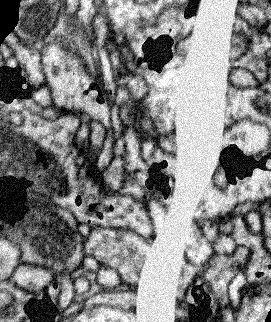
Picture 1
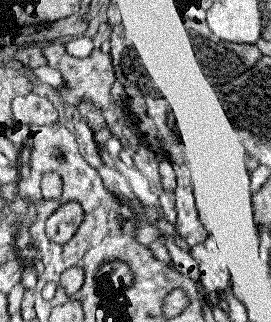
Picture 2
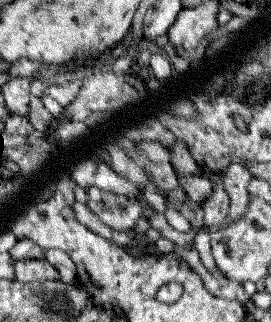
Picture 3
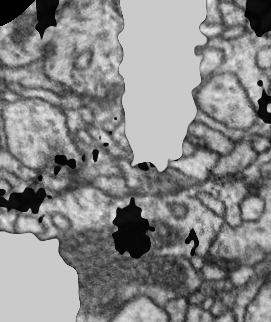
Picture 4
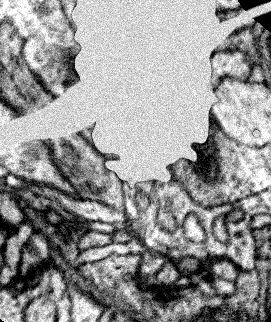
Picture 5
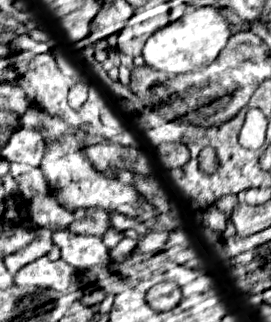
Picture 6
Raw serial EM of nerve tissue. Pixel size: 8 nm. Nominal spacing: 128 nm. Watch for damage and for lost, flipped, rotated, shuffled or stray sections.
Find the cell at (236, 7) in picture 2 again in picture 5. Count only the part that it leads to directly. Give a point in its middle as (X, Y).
(245, 116)

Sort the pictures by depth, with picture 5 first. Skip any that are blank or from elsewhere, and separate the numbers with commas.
5, 6, 3, 4, 1, 2

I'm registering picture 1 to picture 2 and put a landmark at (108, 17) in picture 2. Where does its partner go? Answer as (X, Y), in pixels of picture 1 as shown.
(75, 296)

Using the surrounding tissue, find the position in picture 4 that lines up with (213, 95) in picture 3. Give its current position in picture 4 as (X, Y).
(98, 238)

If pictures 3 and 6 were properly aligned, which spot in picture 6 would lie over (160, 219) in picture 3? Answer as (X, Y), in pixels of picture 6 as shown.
(161, 217)

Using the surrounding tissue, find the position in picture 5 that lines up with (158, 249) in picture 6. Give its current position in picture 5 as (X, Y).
(65, 265)

